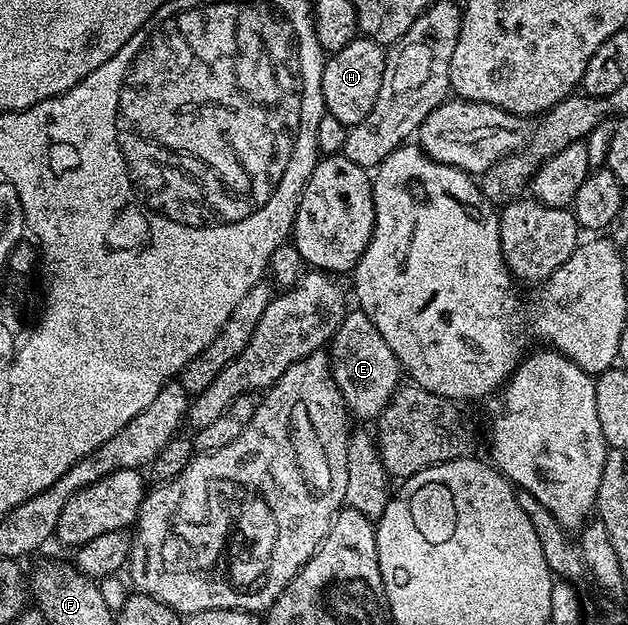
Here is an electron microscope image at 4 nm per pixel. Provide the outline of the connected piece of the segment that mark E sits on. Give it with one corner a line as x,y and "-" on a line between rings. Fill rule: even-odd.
353,308
345,315
327,346
333,379
345,401
345,409
354,419
376,419
393,399
393,393
402,385
401,362
387,348
387,340
379,336
375,324
360,309

